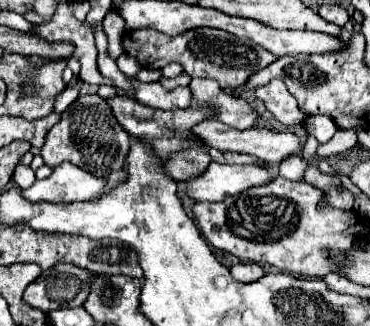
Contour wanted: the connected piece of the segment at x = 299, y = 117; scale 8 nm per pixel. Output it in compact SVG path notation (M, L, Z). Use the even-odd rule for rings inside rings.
M274 78L268 84L254 88L254 94L258 100L264 102L266 110L270 110L274 114L274 118L278 122L282 122L284 126L302 124L308 116L298 108L296 98L286 90L286 84L282 80Z

